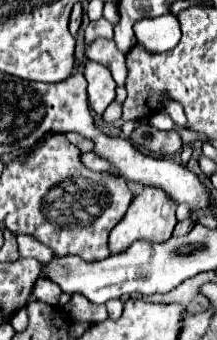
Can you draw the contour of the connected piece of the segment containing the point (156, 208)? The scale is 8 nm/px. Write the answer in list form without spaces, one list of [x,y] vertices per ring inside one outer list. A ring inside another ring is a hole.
[[[145,186],[143,192],[137,194],[135,200],[131,202],[129,214],[125,214],[125,218],[111,230],[111,234],[109,234],[111,254],[123,252],[135,240],[143,240],[143,242],[165,242],[165,240],[169,240],[173,234],[173,228],[177,224],[175,210],[177,210],[177,206],[173,206],[173,202],[169,202],[167,194],[161,194],[161,190],[151,190]]]

